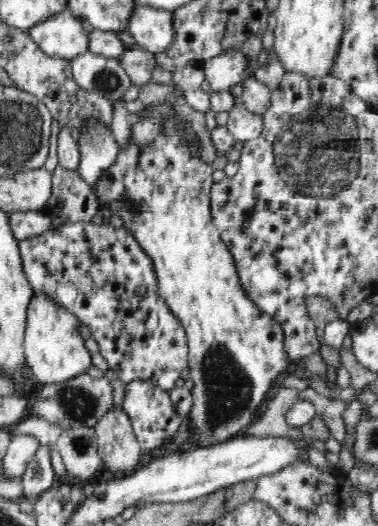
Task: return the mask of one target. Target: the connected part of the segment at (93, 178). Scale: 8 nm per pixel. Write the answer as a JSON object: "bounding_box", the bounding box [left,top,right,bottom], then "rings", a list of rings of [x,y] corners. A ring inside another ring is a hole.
{"bounding_box":[78,123,120,188],"rings":[[[89,123],[79,135],[81,163],[78,173],[87,185],[95,188],[100,185],[111,165],[117,161],[120,147],[109,129],[100,123]]]}

